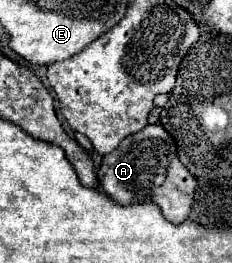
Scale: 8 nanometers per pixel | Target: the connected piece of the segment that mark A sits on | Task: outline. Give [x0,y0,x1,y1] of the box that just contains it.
[98,125,196,223]

